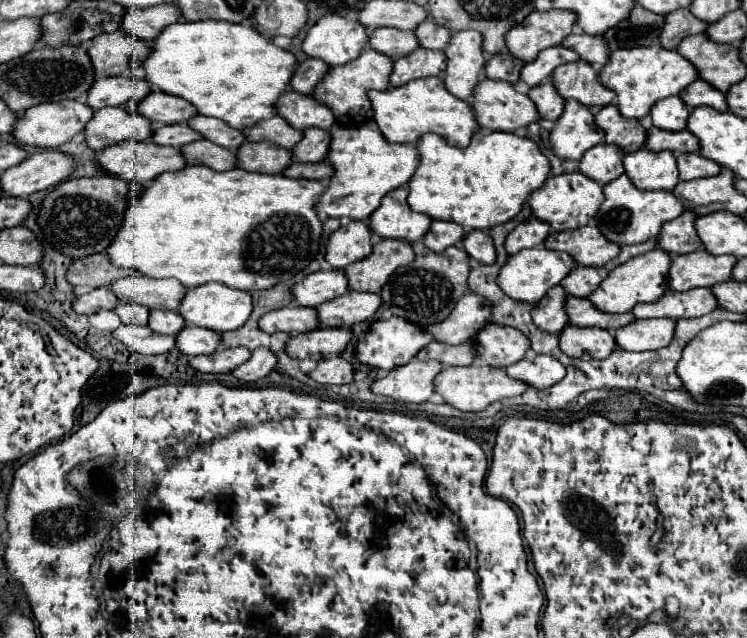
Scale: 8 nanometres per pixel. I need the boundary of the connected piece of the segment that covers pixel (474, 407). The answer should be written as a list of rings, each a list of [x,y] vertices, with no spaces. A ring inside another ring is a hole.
[[[470,365],[470,367],[444,367],[436,379],[434,379],[436,393],[444,397],[444,403],[448,403],[454,409],[460,411],[484,411],[490,403],[522,395],[528,385],[522,381],[512,381],[504,369],[488,369],[488,365]]]

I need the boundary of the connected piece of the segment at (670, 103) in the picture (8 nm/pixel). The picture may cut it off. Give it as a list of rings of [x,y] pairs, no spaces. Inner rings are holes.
[[[666,97],[664,101],[658,101],[652,107],[650,117],[654,127],[666,131],[682,131],[688,121],[688,113],[690,109],[684,105],[684,101],[680,101],[678,97]]]

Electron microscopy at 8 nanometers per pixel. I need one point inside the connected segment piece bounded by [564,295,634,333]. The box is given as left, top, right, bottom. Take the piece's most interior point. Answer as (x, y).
(580, 312)

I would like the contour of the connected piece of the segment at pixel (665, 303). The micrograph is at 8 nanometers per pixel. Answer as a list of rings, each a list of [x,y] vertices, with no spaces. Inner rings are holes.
[[[668,289],[656,303],[636,305],[632,315],[636,319],[650,319],[650,317],[668,317],[668,319],[692,319],[702,317],[710,311],[718,309],[716,297],[708,293],[708,289],[690,289],[684,293],[676,293]]]

